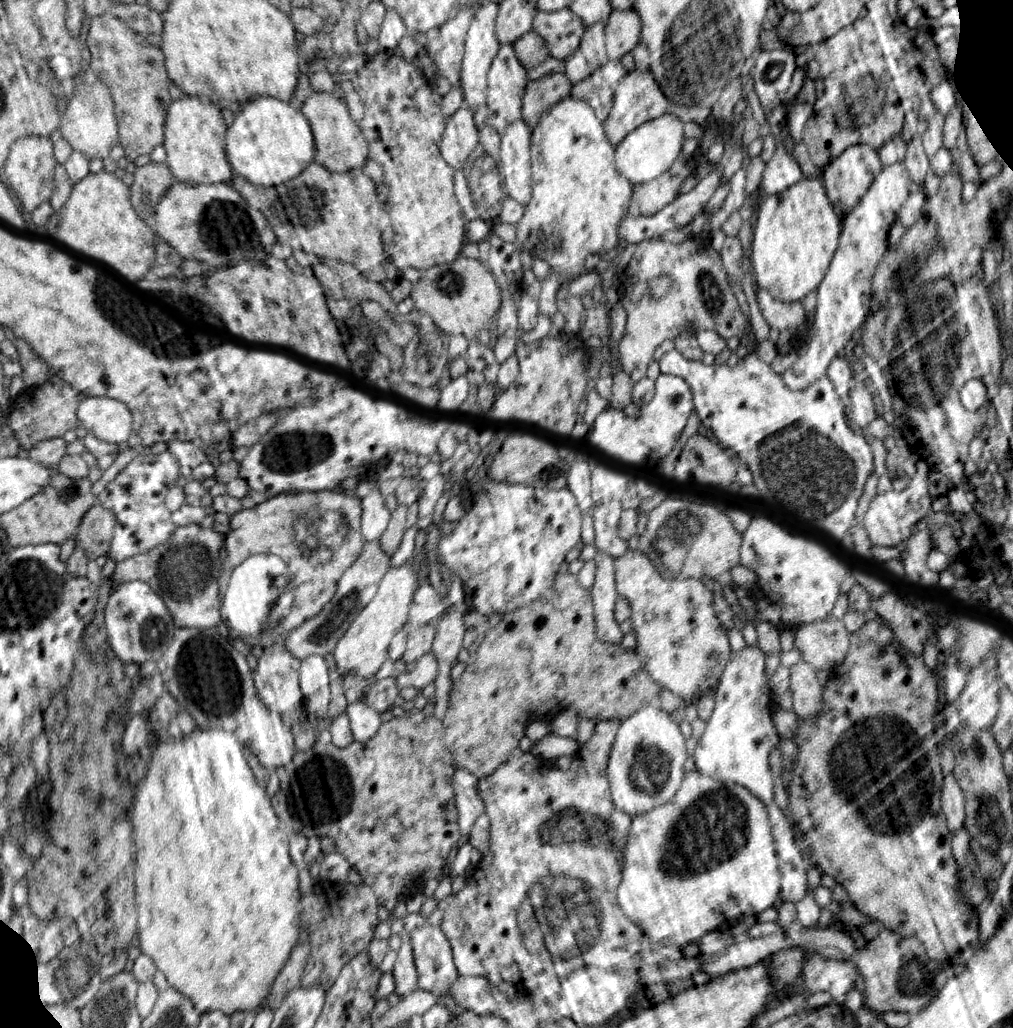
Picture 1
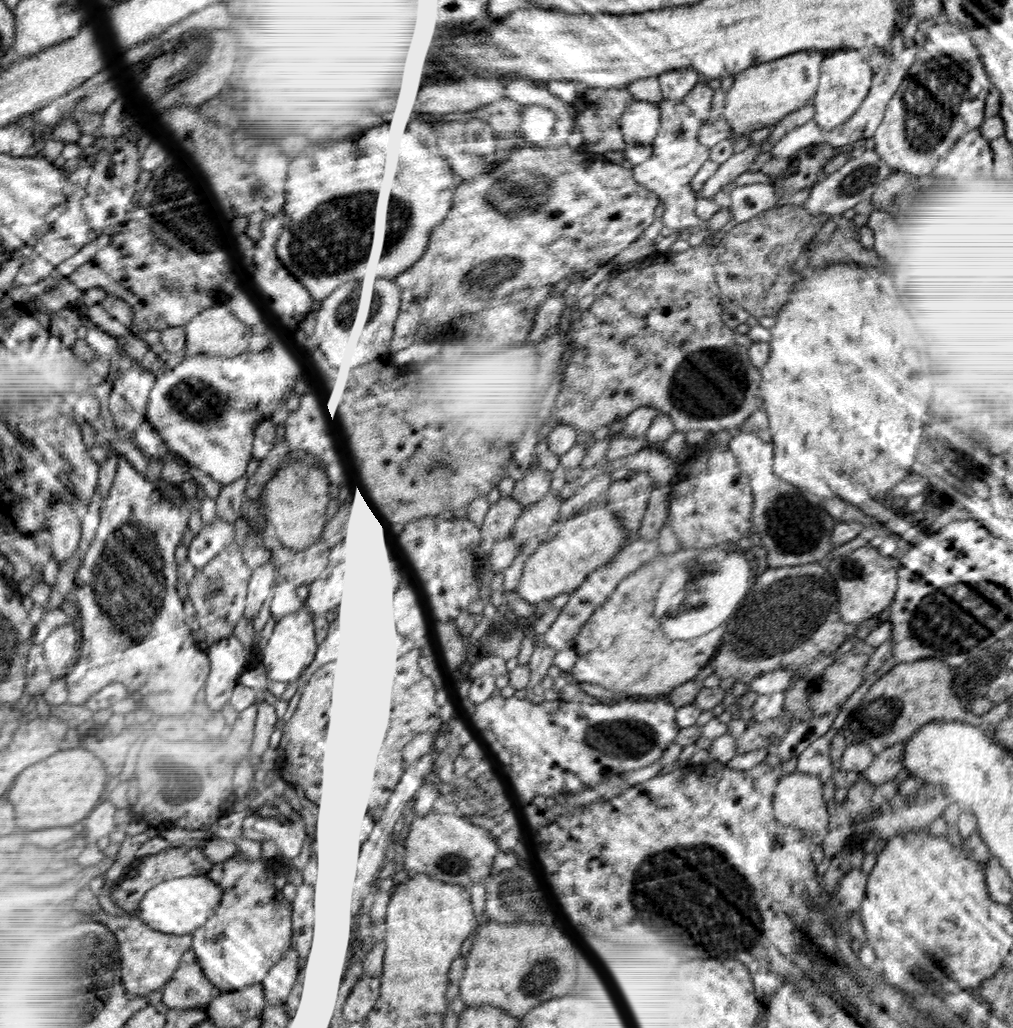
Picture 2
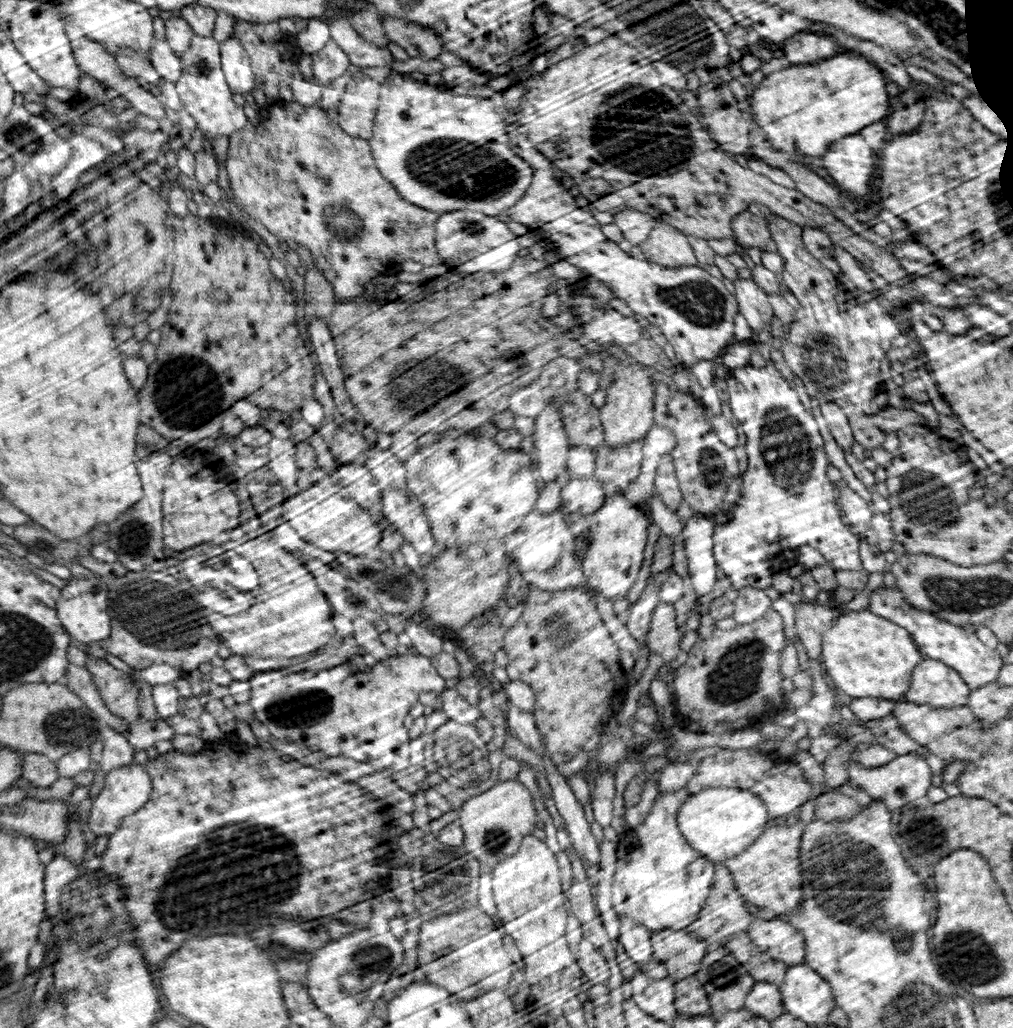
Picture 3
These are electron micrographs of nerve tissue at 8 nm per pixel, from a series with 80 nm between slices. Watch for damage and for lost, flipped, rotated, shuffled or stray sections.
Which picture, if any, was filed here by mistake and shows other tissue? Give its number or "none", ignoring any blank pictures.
none

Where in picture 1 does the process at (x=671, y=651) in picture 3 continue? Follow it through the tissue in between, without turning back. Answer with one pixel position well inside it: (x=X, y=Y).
(x=700, y=294)

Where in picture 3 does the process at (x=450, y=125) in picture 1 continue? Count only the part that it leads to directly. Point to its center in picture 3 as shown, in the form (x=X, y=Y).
(x=594, y=970)

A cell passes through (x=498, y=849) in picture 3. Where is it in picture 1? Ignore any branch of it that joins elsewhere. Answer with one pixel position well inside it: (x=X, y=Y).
(x=463, y=296)

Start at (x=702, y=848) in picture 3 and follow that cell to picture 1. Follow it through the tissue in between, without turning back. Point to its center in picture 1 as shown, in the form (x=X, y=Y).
(x=645, y=153)

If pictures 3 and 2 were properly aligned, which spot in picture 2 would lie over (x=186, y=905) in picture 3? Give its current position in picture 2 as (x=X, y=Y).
(x=734, y=925)

